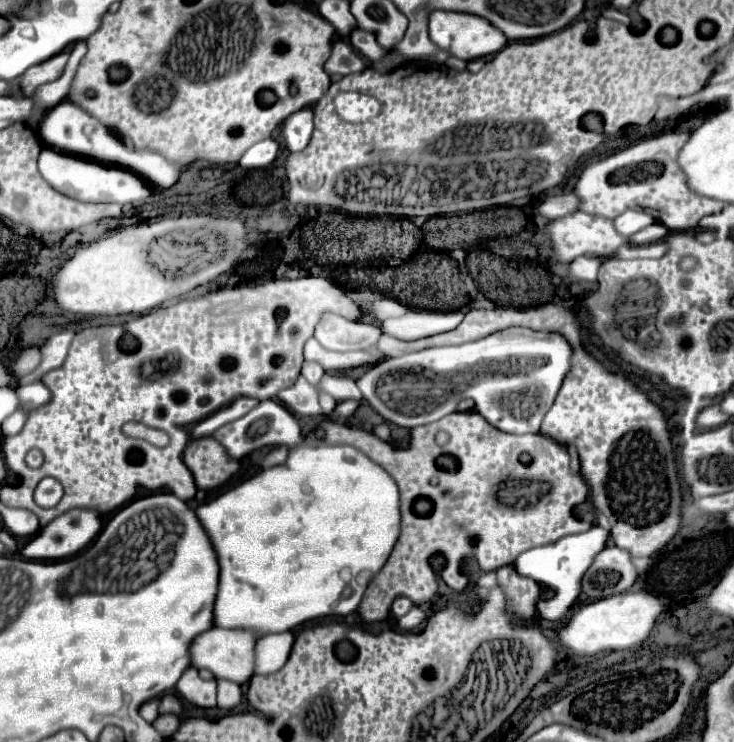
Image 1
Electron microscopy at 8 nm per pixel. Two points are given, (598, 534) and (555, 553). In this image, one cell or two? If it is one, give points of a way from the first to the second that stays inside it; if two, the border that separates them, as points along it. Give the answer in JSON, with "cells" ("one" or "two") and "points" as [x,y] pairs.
{"cells":"one","points":[[562,544]]}

